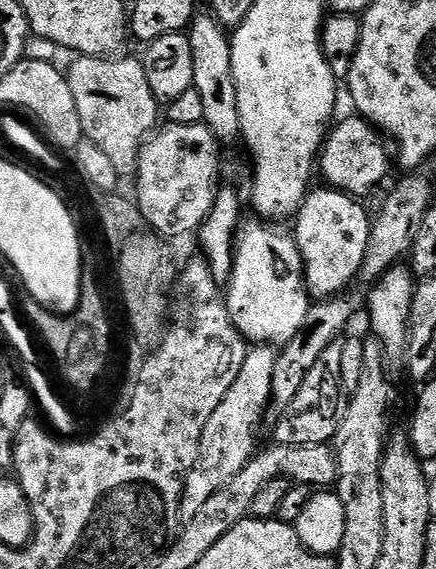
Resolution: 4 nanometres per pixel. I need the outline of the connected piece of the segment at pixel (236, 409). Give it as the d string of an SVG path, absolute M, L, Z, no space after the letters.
M266 344L256 345L248 349L245 364L241 364L241 372L237 372L237 380L233 380L233 388L225 392L225 400L217 404L217 412L209 416L209 424L205 424L205 432L201 432L201 448L197 452L197 464L189 472L183 485L183 495L179 501L179 521L186 524L197 516L197 511L213 496L213 492L221 492L241 468L256 453L255 426L265 422L267 408L271 403L271 385L273 384L273 364L276 351Z

